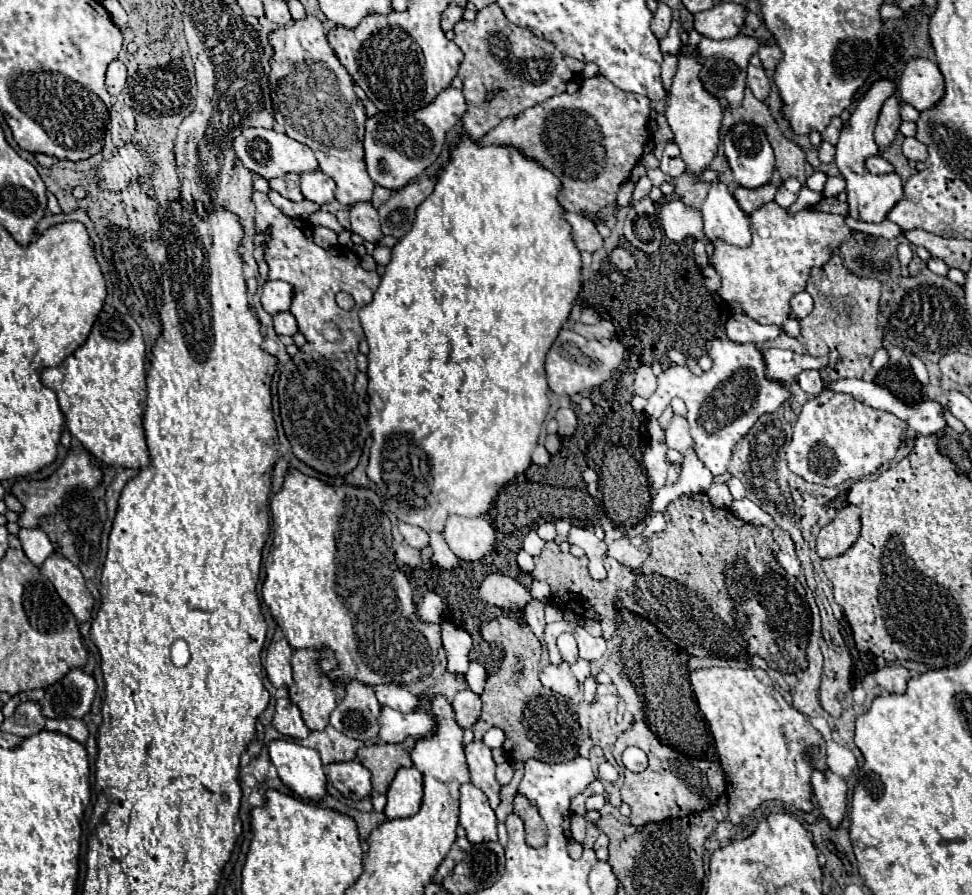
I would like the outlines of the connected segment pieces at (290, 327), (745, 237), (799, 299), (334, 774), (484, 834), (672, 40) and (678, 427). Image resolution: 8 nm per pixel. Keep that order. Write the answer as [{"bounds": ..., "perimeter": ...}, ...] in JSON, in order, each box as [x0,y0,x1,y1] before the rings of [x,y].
[{"bounds":[273,312,297,336],"perimeter":[[[279,312],[273,316],[273,324],[275,324],[275,332],[281,336],[281,334],[289,334],[293,336],[297,332],[297,322],[293,318],[291,312]]]},{"bounds":[701,184,751,246],"perimeter":[[[711,184],[701,212],[705,222],[705,236],[709,240],[721,238],[735,246],[747,246],[751,242],[749,216],[745,216],[745,212],[739,208],[727,184]]]},{"bounds":[791,292,813,318],"perimeter":[[[799,292],[793,300],[791,300],[791,316],[793,318],[805,318],[813,308],[813,300],[809,296],[809,292]]]},{"bounds":[327,760,371,800],"perimeter":[[[359,760],[331,762],[327,766],[327,776],[345,798],[361,800],[371,794],[371,774]]]},{"bounds":[459,784,497,842],"perimeter":[[[473,784],[461,786],[461,810],[459,824],[467,832],[469,842],[487,842],[497,840],[497,822],[495,812],[489,806],[487,794]]]},{"bounds":[661,20,683,54],"perimeter":[[[675,20],[675,22],[671,24],[671,28],[669,28],[667,38],[661,40],[661,50],[663,50],[663,54],[677,54],[679,46],[681,46],[681,42],[679,42],[679,34],[681,34],[681,32],[683,32],[683,24],[681,24],[679,20]]]},{"bounds":[665,414,693,452],"perimeter":[[[675,414],[669,428],[665,430],[667,434],[667,446],[669,448],[675,448],[679,452],[685,452],[693,446],[693,440],[689,436],[689,426],[687,426],[687,418],[685,416],[679,416]]]}]

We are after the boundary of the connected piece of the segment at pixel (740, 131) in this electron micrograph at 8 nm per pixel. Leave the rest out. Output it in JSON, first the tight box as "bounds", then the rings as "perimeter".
{"bounds":[723,122,775,188],"perimeter":[[[737,122],[725,134],[723,148],[737,184],[759,188],[771,180],[775,158],[763,128],[749,122]]]}

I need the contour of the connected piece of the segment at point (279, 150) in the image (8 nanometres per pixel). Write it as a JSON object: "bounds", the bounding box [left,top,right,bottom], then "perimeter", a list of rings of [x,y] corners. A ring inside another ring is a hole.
{"bounds":[233,128,317,180],"perimeter":[[[245,128],[243,134],[233,140],[233,150],[247,170],[263,176],[265,180],[279,178],[287,172],[301,174],[307,170],[317,170],[317,160],[315,160],[315,154],[311,152],[311,148],[289,138],[283,132],[275,132],[275,130],[267,130],[267,128]]]}

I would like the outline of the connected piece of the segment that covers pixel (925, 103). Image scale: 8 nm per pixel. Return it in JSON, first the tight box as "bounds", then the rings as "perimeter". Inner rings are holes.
{"bounds":[899,56,943,110],"perimeter":[[[921,56],[907,60],[899,80],[899,92],[905,102],[917,110],[927,110],[943,96],[943,88],[943,76],[935,62]]]}

